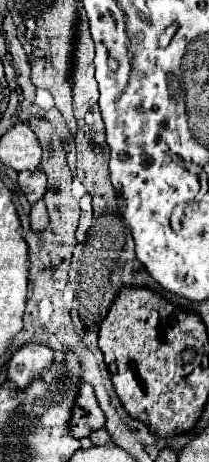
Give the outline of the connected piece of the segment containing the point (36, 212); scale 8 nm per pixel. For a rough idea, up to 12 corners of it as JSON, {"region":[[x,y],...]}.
{"region":[[45,203],[31,207],[31,231],[45,231]]}

